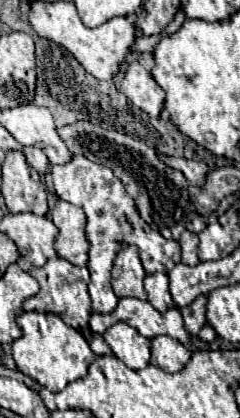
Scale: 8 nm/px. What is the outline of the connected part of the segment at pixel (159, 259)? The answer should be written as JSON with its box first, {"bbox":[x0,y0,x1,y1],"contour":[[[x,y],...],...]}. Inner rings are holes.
{"bbox":[51,155,181,313],"contour":[[[73,155],[71,161],[63,165],[51,165],[51,177],[59,199],[79,205],[87,215],[87,243],[89,243],[89,261],[87,269],[91,273],[89,295],[93,301],[93,311],[111,313],[117,305],[117,299],[111,289],[111,269],[115,263],[115,255],[135,245],[139,249],[141,263],[147,275],[153,273],[169,273],[177,263],[181,263],[181,245],[175,239],[165,239],[159,231],[151,229],[149,223],[139,215],[135,201],[125,191],[123,183],[115,177],[115,173],[99,163],[89,161],[83,155]]]}

